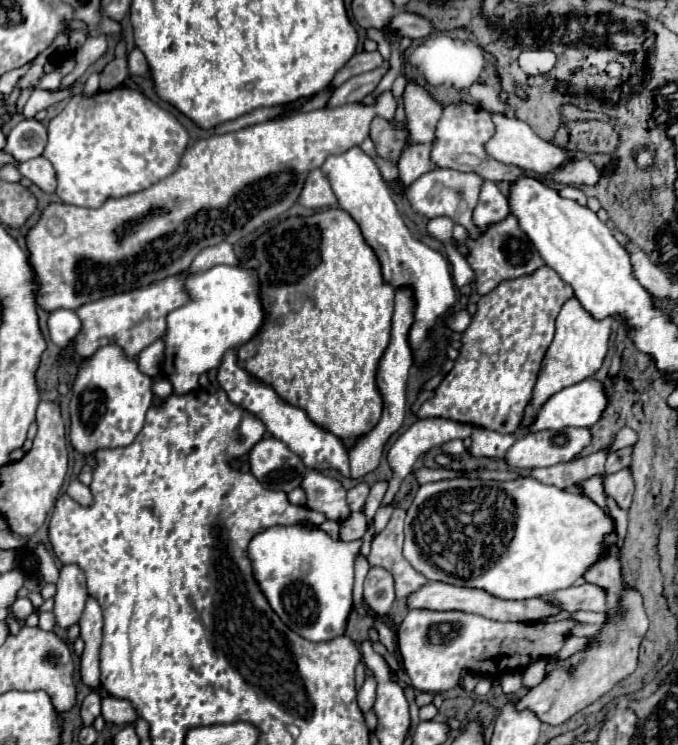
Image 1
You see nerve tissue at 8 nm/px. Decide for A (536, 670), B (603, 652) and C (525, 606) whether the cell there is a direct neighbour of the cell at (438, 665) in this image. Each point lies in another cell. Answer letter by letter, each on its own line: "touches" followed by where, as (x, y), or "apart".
A: touches (536, 661)
B: touches (553, 666)
C: touches (465, 612)

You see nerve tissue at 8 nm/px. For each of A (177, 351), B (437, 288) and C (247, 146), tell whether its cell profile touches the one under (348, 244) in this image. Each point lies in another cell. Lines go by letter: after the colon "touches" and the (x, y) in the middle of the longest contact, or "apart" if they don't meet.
A: touches (261, 308)
B: touches (367, 243)
C: touches (280, 218)

